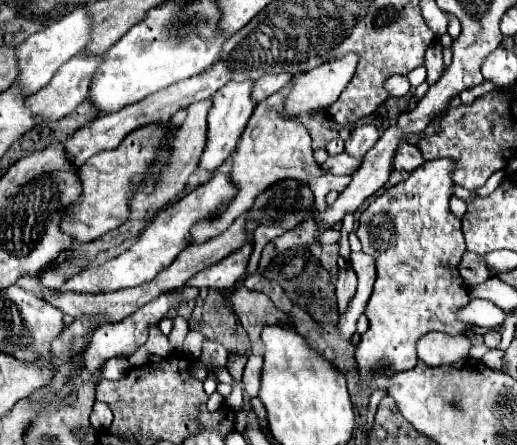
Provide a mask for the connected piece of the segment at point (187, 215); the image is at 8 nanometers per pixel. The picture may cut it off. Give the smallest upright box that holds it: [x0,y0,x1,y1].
[62,172,238,294]

